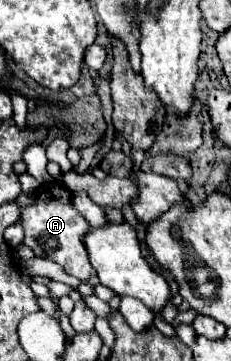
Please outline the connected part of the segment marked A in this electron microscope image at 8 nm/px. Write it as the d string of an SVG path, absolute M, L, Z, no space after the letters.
M49 183L49 189L47 187L39 189L37 203L21 211L23 229L25 229L23 243L31 247L37 257L45 257L59 263L69 275L87 283L87 279L95 275L95 269L91 269L91 263L87 261L87 251L83 249L83 233L87 233L89 223L73 207L71 199L73 199L71 191L67 191L61 183Z

